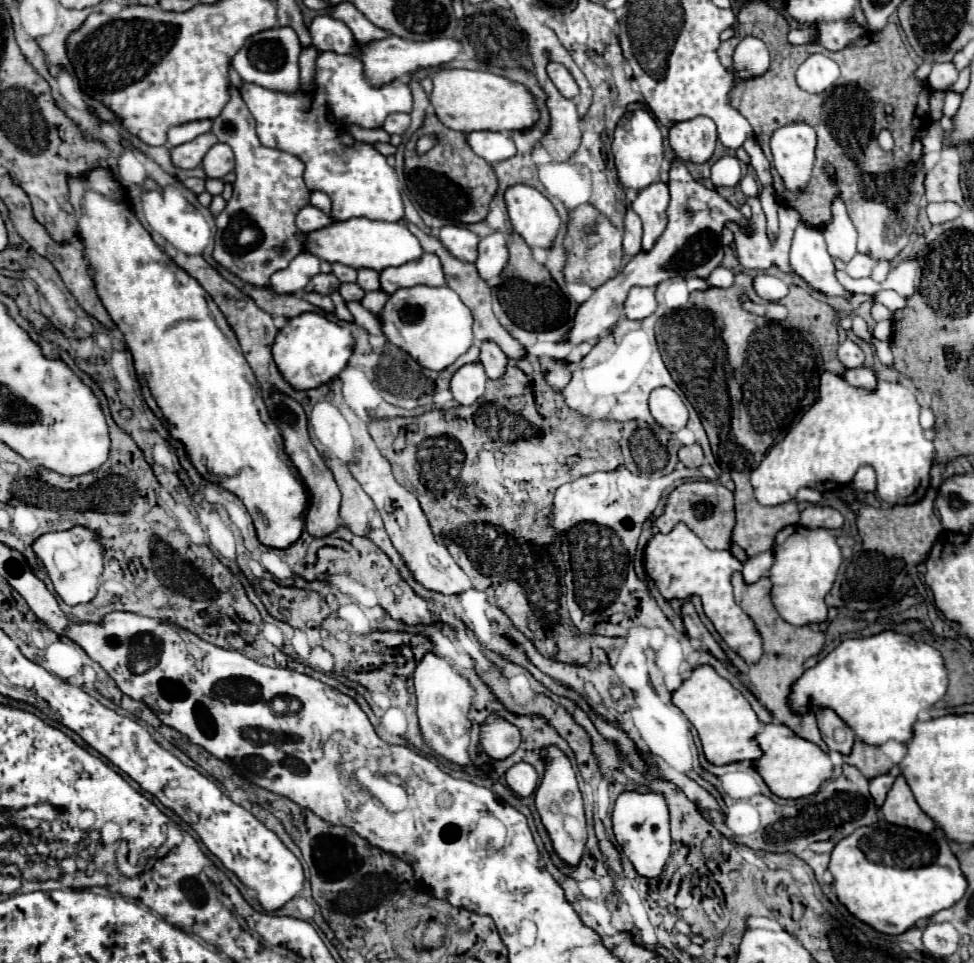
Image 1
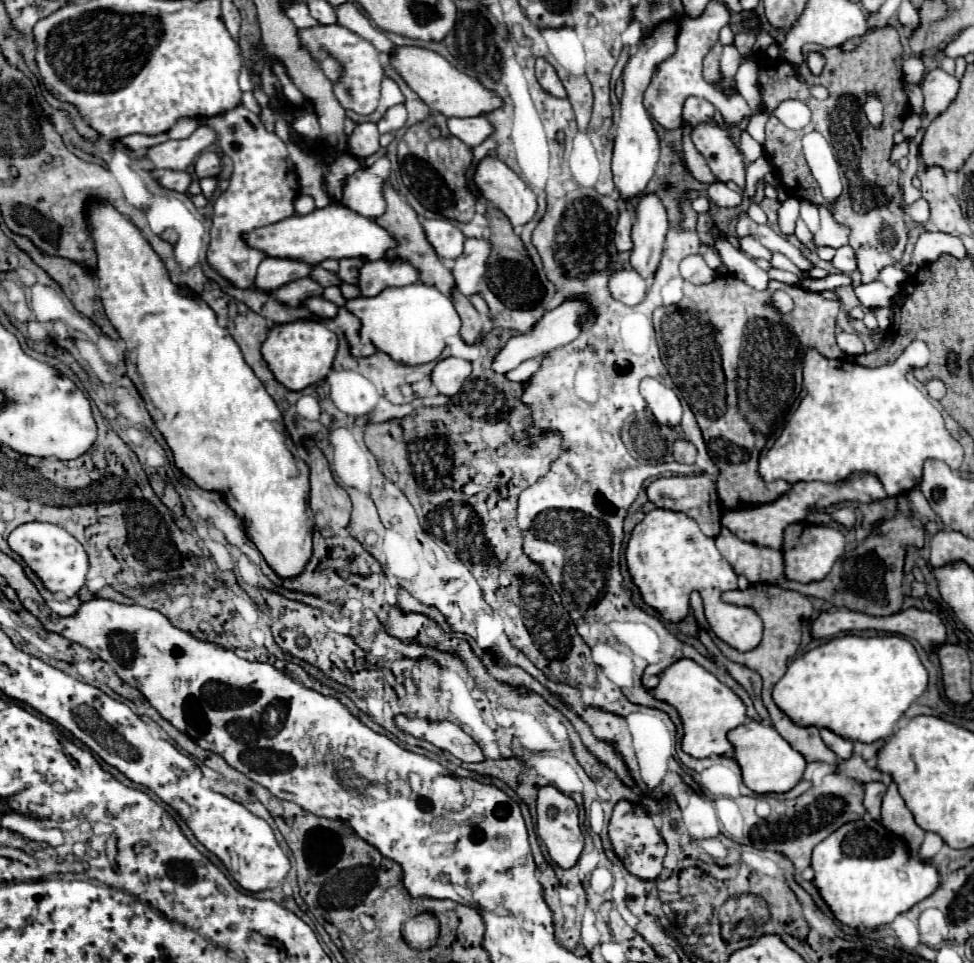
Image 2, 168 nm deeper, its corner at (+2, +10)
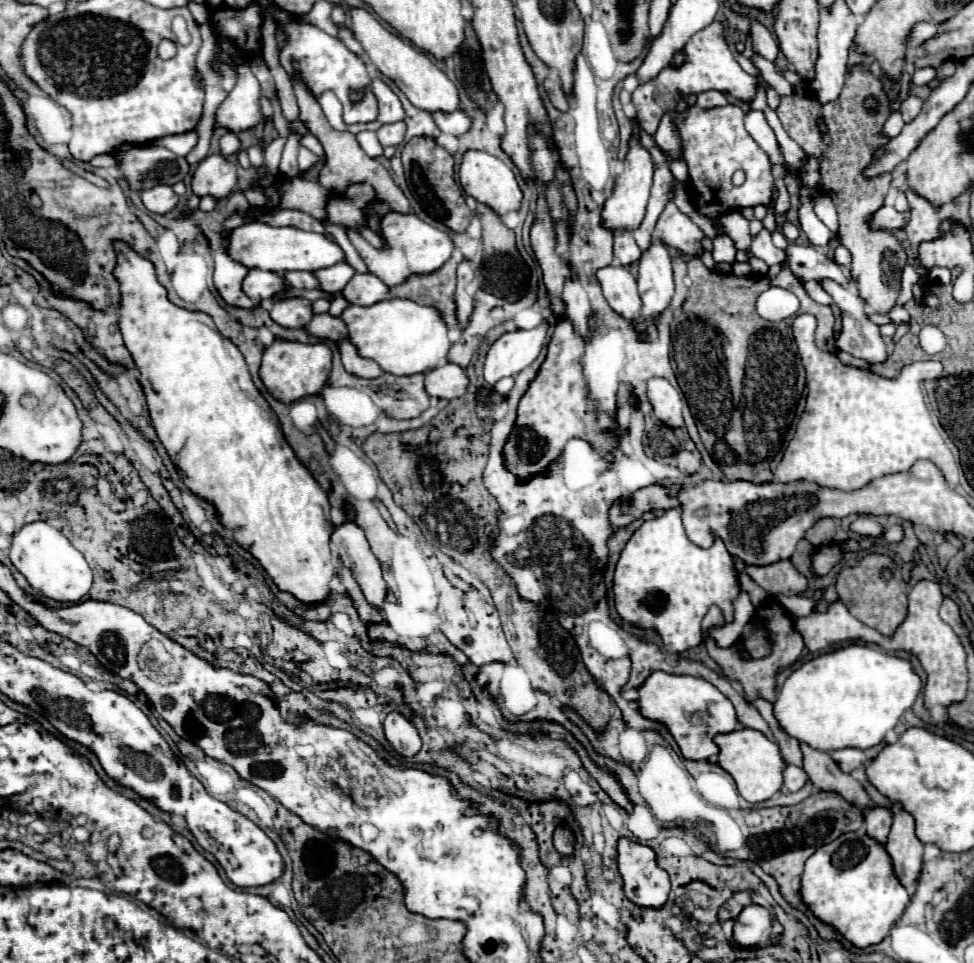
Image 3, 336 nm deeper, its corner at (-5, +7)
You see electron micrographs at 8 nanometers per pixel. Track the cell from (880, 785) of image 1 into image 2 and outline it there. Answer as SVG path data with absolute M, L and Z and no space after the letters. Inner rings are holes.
M867 782L865 784L865 808L867 812L879 820L879 812L881 812L881 800L885 794L885 784L883 782Z

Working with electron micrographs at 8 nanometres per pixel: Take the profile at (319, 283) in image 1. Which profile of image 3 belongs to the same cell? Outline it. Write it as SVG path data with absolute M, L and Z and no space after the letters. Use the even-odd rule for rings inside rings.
M284 299L274 303L270 317L286 329L302 329L312 319L312 303L306 299Z

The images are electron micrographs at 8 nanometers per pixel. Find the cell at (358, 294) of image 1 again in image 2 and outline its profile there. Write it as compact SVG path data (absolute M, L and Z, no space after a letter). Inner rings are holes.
M315 266L315 270L311 272L311 278L315 278L321 286L341 286L341 284L343 284L337 274L327 272L327 270L323 270L321 266Z

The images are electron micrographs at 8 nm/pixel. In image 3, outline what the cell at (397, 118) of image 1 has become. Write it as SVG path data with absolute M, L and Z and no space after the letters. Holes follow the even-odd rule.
M404 121L400 123L390 123L390 125L382 125L378 129L378 139L380 139L380 145L382 147L398 147L402 141L404 141L404 131L406 131L406 125Z

